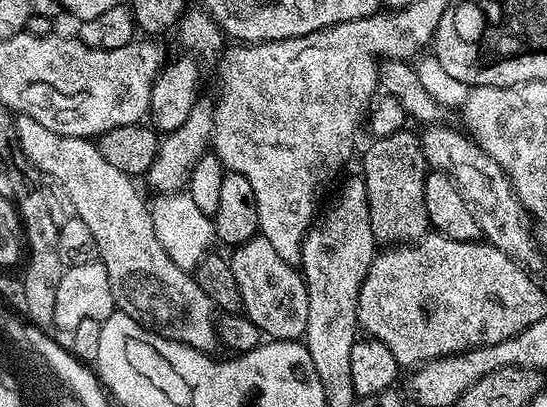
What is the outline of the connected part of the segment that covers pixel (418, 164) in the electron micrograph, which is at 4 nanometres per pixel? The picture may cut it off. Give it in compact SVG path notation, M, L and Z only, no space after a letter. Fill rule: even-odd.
M405 130L386 138L375 138L371 143L364 152L362 172L368 191L370 230L374 230L374 238L380 246L414 244L424 239L430 228L422 199L426 165L420 136Z

